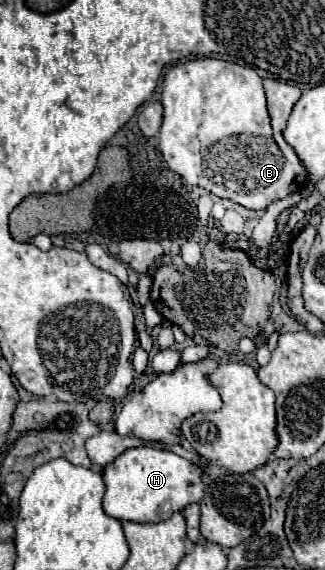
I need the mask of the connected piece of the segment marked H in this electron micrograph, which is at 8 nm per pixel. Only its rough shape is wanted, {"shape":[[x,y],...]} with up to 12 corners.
{"shape":[[163,449],[105,465],[103,511],[159,523],[199,503],[201,469]]}

